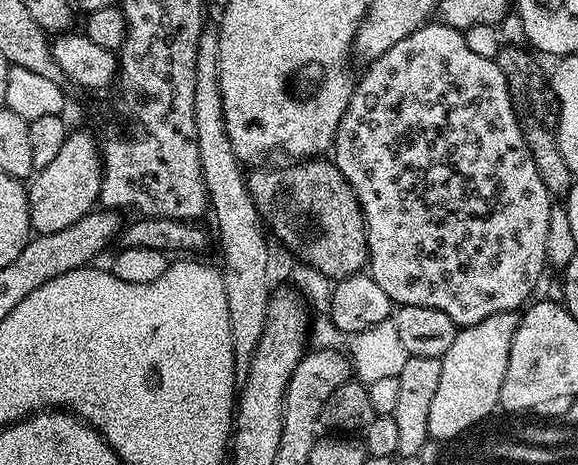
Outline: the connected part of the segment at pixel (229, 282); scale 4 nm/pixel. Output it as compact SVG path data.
M216 25L205 26L198 41L194 77L194 129L204 184L208 189L210 211L216 214L216 227L220 230L218 247L220 243L224 250L222 274L226 285L226 305L230 313L230 341L236 366L236 382L243 385L250 373L258 341L262 339L262 329L268 316L268 301L274 294L274 286L268 276L268 243L264 240L266 231L252 200L245 168L236 156L230 133L226 129L220 84L220 29Z

